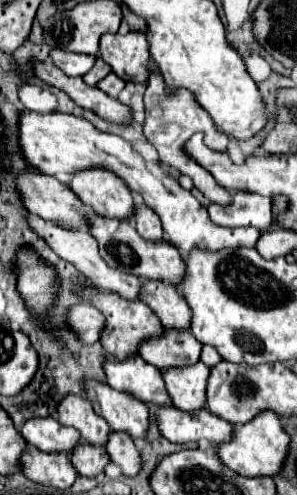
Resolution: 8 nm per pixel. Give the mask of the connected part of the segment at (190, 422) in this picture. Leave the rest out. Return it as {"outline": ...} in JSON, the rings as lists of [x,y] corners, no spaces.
{"outline":[[[161,407],[157,415],[157,423],[161,429],[161,435],[169,439],[171,443],[191,443],[199,439],[207,439],[213,445],[221,445],[223,441],[231,439],[233,425],[207,409],[201,409],[199,413],[185,413],[175,407]]]}

